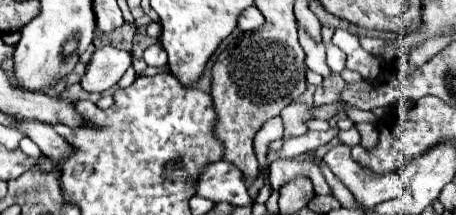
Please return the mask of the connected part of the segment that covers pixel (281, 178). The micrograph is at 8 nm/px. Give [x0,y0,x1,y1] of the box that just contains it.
[270,158,332,196]

